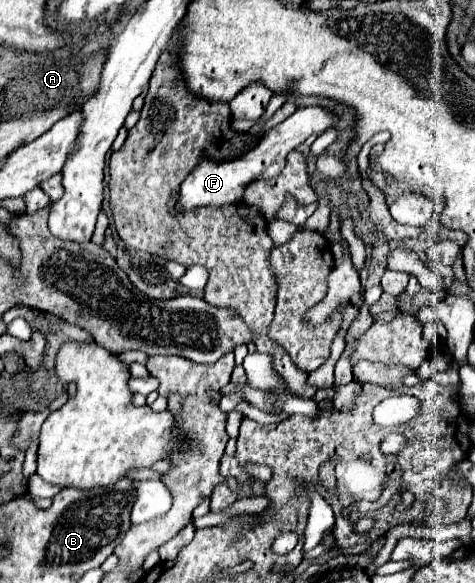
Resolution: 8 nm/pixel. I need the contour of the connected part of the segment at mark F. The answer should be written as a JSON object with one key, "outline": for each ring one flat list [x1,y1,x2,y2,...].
{"outline":[[309,106,299,108,295,114,291,114,287,120,277,124,273,130,265,134,265,138,255,146,255,150,245,152,241,158,231,162,201,162,181,184,181,208,199,208,199,206,223,206,241,202,245,186,253,180,261,178,273,178,283,170,285,156,295,150,301,142,305,142,311,134,323,134,327,128,335,126,337,116,321,106]]}

